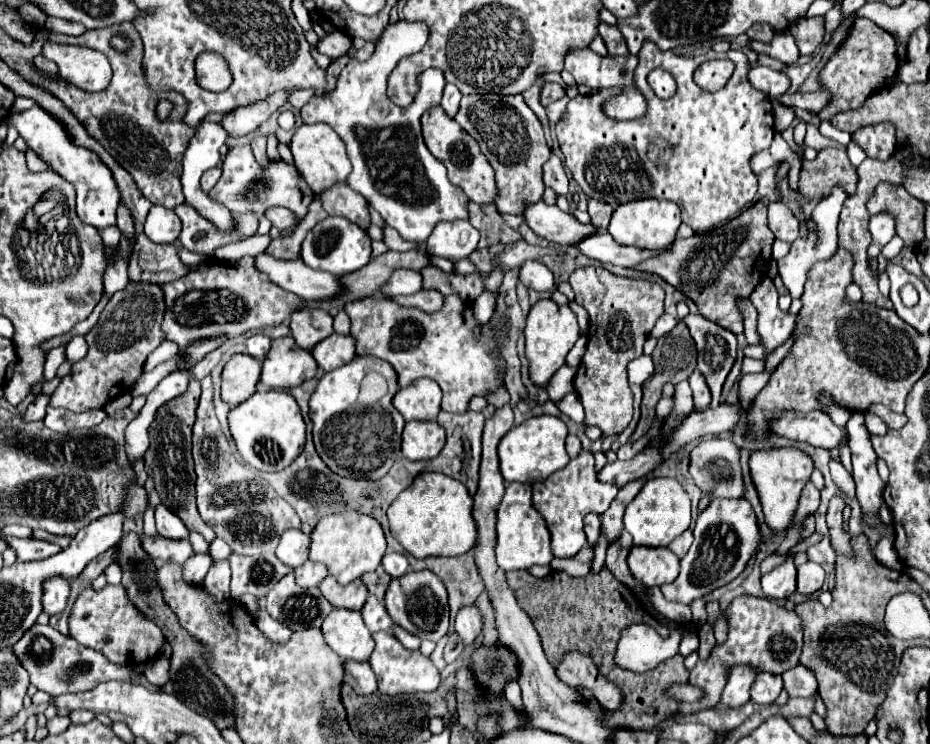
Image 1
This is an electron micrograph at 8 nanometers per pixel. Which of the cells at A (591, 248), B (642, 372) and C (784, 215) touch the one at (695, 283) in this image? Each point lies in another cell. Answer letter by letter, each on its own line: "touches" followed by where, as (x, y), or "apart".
A: touches (646, 259)
B: apart
C: touches (768, 222)

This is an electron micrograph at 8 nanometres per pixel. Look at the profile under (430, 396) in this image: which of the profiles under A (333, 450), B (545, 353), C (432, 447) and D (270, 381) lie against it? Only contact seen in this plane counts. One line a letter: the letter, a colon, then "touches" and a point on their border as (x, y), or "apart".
A: touches (396, 408)
B: apart
C: touches (420, 420)
D: apart

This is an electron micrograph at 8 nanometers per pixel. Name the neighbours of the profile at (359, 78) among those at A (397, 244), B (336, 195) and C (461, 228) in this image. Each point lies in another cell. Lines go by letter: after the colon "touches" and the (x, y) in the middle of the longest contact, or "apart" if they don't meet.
A: touches (401, 235)
B: touches (358, 193)
C: touches (443, 221)

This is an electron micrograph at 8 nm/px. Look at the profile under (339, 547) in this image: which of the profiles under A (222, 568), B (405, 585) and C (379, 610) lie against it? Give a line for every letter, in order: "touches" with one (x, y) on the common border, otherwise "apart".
A: apart
B: apart
C: apart

